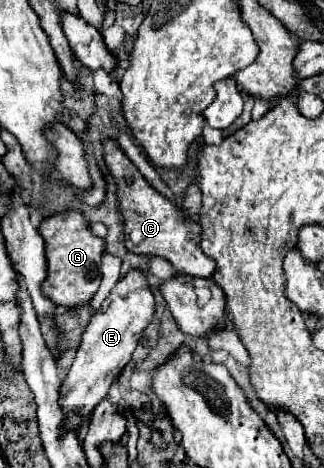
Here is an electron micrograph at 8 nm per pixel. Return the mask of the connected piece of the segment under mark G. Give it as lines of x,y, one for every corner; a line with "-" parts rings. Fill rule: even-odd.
65,210
59,214
47,216
39,224
39,234
45,240
45,258
49,266
49,274
45,278
43,294
51,298
57,306
77,308
87,304
99,288
101,282
101,256
103,256
103,240
89,232
87,222
77,210

